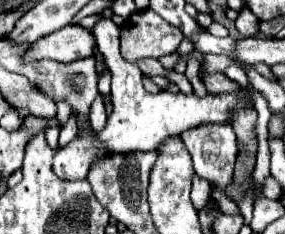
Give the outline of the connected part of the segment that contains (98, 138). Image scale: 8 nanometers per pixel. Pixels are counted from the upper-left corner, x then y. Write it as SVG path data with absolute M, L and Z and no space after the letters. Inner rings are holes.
M100 20L94 26L94 38L98 52L102 54L110 74L112 74L112 114L106 120L106 126L100 132L88 136L76 136L70 144L54 156L54 174L62 180L82 180L86 178L88 170L108 154L128 154L138 150L156 150L162 140L172 136L180 136L190 128L198 128L204 124L232 124L234 112L242 108L252 108L254 98L250 88L242 88L240 92L224 92L224 94L206 94L204 98L196 94L182 94L182 92L158 92L150 94L140 82L140 68L122 60L118 52L120 28L112 20Z

